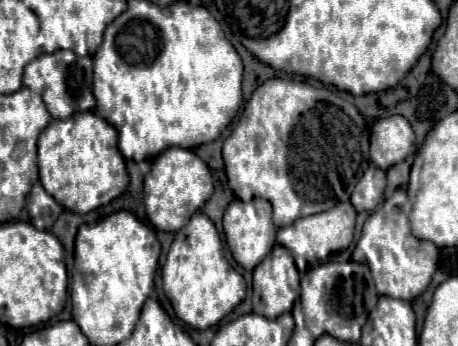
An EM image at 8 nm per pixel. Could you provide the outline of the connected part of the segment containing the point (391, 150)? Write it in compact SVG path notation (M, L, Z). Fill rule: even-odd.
M401 115L375 121L371 129L371 161L379 169L401 163L413 151L413 129Z

